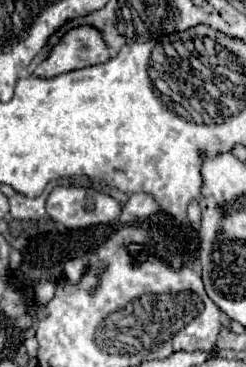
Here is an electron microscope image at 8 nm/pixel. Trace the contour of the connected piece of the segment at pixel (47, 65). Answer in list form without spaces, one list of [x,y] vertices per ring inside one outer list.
[[[80,26],[70,30],[50,56],[38,64],[34,76],[54,78],[72,70],[96,66],[108,60],[108,50],[96,28]]]

